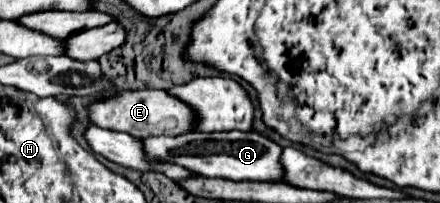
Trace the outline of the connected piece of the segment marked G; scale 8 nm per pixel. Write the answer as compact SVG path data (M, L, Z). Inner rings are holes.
M187 133L181 137L147 137L143 139L145 153L151 159L163 159L177 163L203 177L221 177L231 181L285 181L285 169L281 169L283 149L259 135L259 133Z

